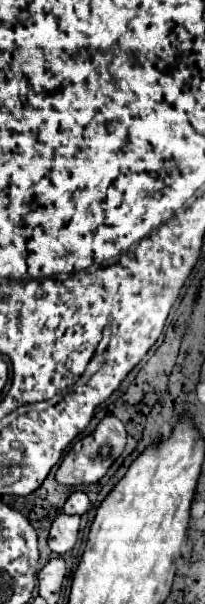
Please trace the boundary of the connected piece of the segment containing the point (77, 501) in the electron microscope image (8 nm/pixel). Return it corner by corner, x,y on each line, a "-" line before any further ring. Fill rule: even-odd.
75,491
69,495
65,507
63,507
63,513
67,515
83,515
87,509
89,509
89,497
83,493
83,491

